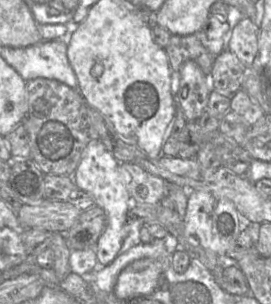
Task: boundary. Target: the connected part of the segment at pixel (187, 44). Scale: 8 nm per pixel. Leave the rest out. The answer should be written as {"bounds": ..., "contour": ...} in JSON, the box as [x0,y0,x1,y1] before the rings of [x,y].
{"bounds":[165,34,215,99],"contour":[[[196,34],[187,36],[171,35],[165,50],[171,68],[171,88],[174,99],[177,97],[178,91],[178,73],[186,61],[195,61],[200,66],[203,73],[210,78],[215,56],[212,56],[208,52]]]}

